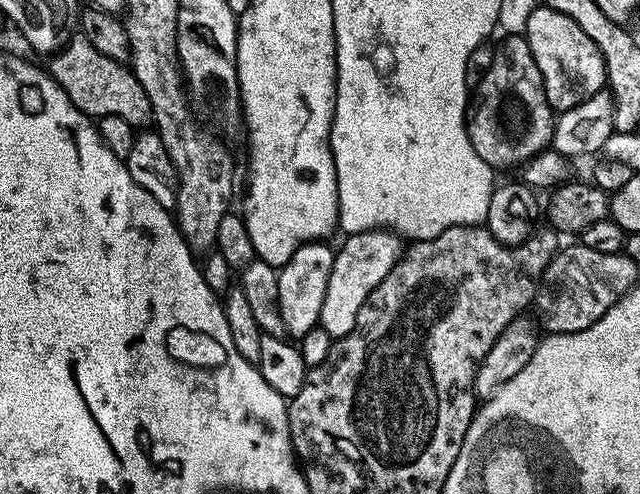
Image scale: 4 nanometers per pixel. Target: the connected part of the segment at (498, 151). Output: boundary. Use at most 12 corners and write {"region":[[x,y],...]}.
{"region":[[524,36],[496,46],[467,124],[488,165],[550,148],[555,111]]}

